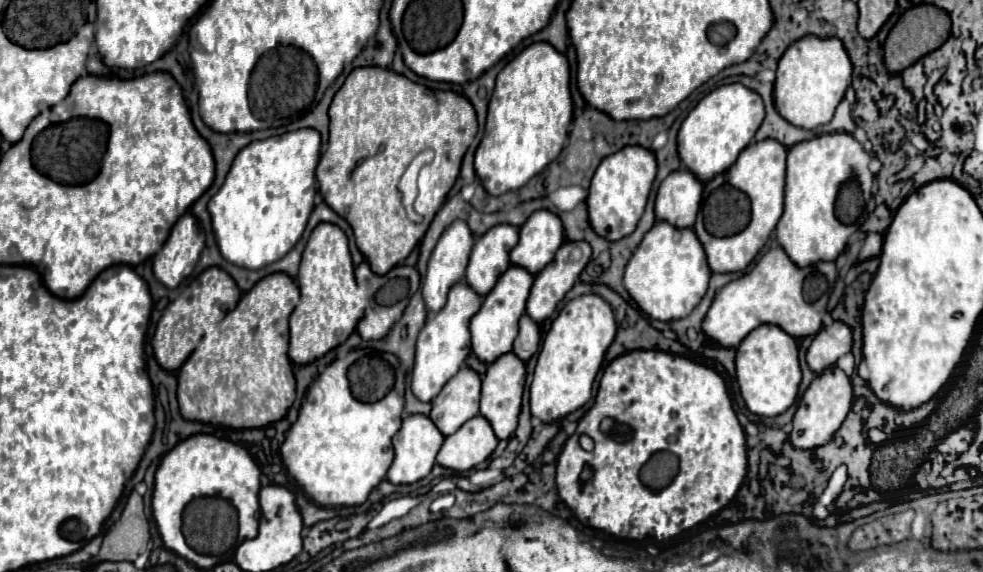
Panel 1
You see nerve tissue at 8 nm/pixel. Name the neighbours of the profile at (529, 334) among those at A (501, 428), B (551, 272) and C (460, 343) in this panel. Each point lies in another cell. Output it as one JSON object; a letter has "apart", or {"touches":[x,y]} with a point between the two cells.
{"A":{"touches":[518,356]},"B":{"touches":[532,318]},"C":"apart"}

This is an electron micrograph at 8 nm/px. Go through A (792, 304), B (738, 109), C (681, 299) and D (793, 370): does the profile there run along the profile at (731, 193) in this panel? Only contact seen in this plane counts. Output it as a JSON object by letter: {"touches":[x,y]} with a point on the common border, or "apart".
{"A":{"touches":[756,258]},"B":{"touches":[731,165]},"C":{"touches":[703,249]},"D":"apart"}

